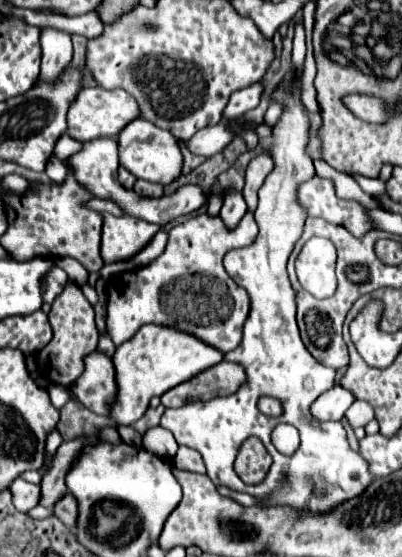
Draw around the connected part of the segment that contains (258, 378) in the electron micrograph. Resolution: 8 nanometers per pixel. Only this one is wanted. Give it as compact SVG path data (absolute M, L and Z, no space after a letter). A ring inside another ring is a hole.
M284 79L274 93L274 101L282 101L286 105L286 111L274 125L272 133L270 149L274 171L266 177L264 185L258 191L258 207L254 215L260 227L260 235L254 245L230 251L224 257L224 267L228 269L228 275L240 287L244 287L252 299L250 315L244 325L242 345L226 353L224 359L242 363L248 379L234 395L216 397L206 403L188 403L180 409L166 409L160 425L176 437L178 445L196 449L202 455L208 477L214 485L224 485L234 491L248 493L260 499L262 507L288 505L292 509L312 513L312 481L316 481L316 477L338 477L350 487L350 471L356 469L356 477L352 479L356 481L356 497L366 491L374 477L370 475L364 457L350 449L342 423L316 421L310 413L310 405L336 383L336 371L324 367L306 351L296 325L294 289L286 273L286 261L294 249L294 243L300 239L306 219L304 209L296 205L296 189L302 181L316 173L312 159L306 153L310 133L306 107L300 101L300 79ZM260 397L276 397L282 403L282 415L268 417L260 413ZM278 423L288 423L300 433L300 449L290 459L280 455L272 445L270 435ZM250 435L260 437L273 459L272 467L260 485L246 485L242 479L238 479L234 471L238 449Z

